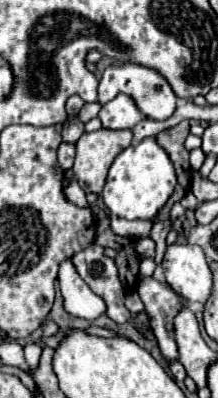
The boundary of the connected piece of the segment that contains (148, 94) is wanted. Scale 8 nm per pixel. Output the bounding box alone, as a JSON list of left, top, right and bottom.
[99,63,177,121]

